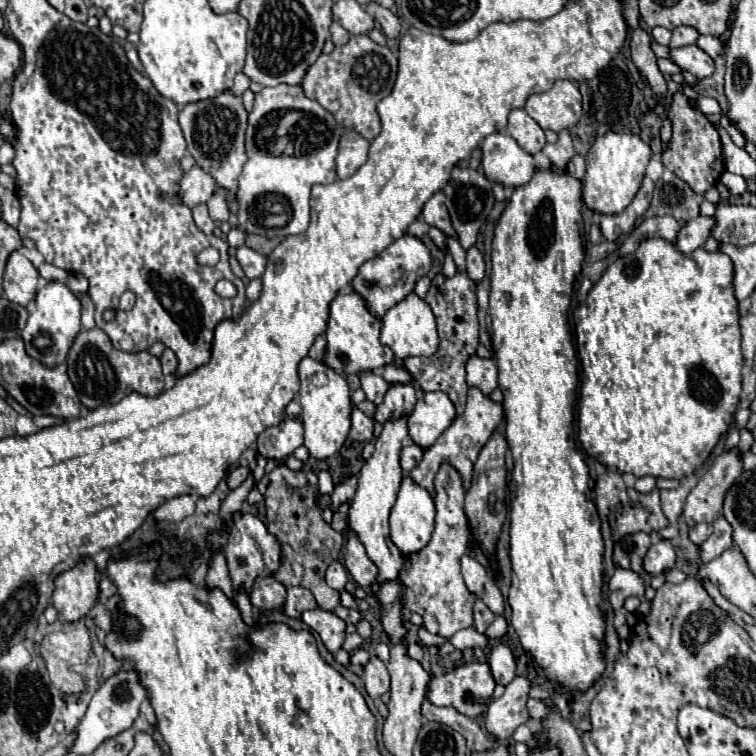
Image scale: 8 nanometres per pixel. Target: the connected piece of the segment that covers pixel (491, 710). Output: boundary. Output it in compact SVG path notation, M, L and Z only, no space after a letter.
M514 677L502 697L494 699L486 711L486 729L498 739L512 737L514 729L530 719L526 701L532 683L526 677Z

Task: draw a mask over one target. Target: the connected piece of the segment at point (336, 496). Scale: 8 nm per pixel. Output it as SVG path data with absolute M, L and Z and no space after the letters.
M350 475L350 477L346 477L342 483L338 483L338 485L334 487L330 509L336 513L340 505L348 503L348 501L354 497L354 493L356 493L356 477L354 477L354 475Z

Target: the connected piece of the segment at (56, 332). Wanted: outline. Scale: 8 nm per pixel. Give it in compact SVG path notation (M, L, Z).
M50 281L44 289L38 291L38 295L34 299L34 309L28 317L26 327L22 329L26 353L32 359L38 359L46 367L56 367L66 361L66 355L68 355L78 331L80 331L80 301L64 283Z

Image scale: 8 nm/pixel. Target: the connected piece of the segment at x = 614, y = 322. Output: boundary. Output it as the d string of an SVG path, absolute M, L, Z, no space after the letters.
M644 239L636 253L616 259L608 265L600 281L592 287L586 300L574 311L574 333L576 349L582 367L580 395L578 399L578 435L583 450L598 459L604 467L616 469L620 473L632 473L636 477L664 477L664 479L682 479L694 473L712 453L720 437L728 431L734 411L740 401L740 373L744 357L740 351L740 325L738 325L738 301L732 289L732 261L724 253L708 253L696 249L688 255L674 249L670 241L664 239Z

